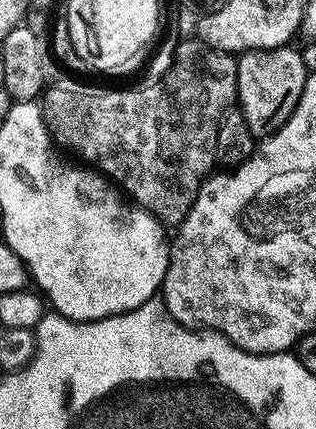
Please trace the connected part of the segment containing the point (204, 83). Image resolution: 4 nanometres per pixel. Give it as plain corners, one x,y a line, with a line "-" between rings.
185,38
177,44
172,64
160,79
149,82
149,87
95,87
92,83
79,83
79,78
68,77
72,79
49,82
42,92
44,124
53,144
73,151
77,160
103,173
122,188
131,202
145,207
165,225
178,225
188,216
200,186
213,174
217,166
215,143
220,122
238,99
237,56
215,51
192,39

